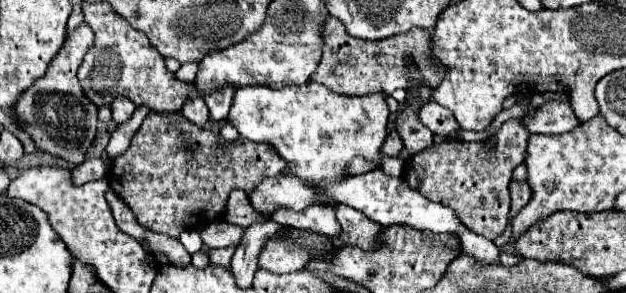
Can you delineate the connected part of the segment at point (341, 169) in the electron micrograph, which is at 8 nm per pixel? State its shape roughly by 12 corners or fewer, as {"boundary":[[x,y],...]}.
{"boundary":[[244,86],[228,122],[288,174],[340,178],[380,154],[388,94]]}

